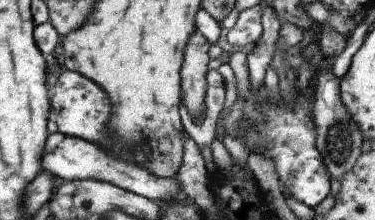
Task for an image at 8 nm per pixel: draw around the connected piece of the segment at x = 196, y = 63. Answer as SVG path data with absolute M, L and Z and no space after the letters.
M197 32L190 33L186 41L184 63L180 69L180 85L182 85L182 105L188 109L193 123L200 123L204 118L204 91L206 82L206 65L208 65L208 41Z

